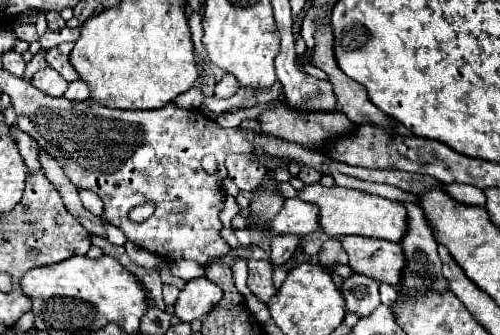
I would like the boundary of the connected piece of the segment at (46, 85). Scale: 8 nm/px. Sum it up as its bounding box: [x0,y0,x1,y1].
[31,67,67,97]

